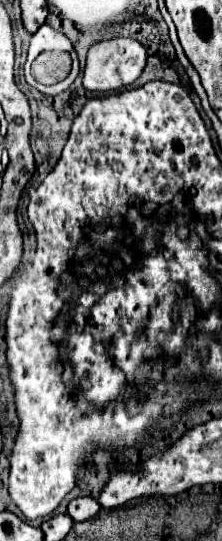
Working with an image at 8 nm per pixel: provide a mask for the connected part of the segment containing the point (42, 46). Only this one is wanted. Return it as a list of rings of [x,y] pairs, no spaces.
[[[43,24],[31,36],[27,64],[31,64],[35,60],[35,56],[39,56],[41,52],[73,52],[73,46],[65,34],[53,30],[49,24]]]

